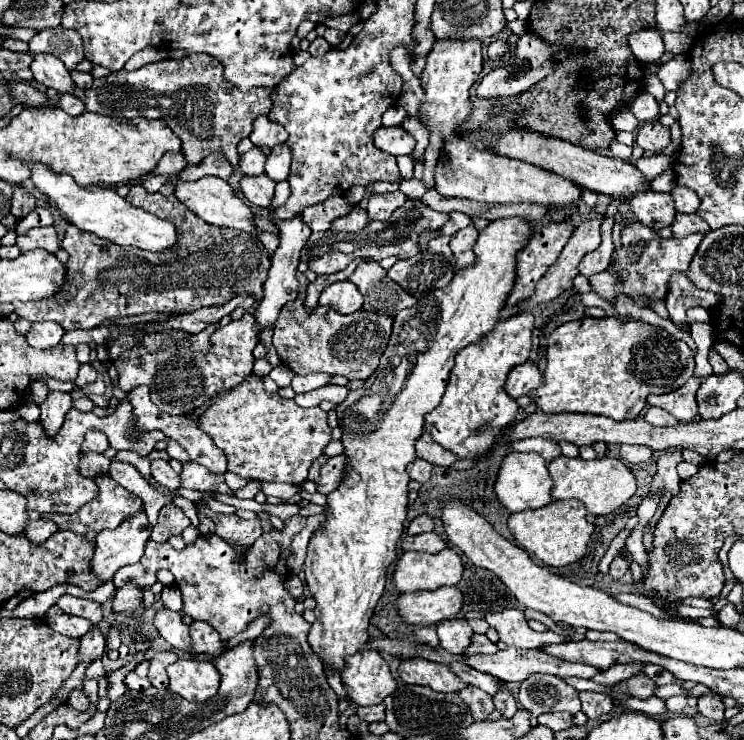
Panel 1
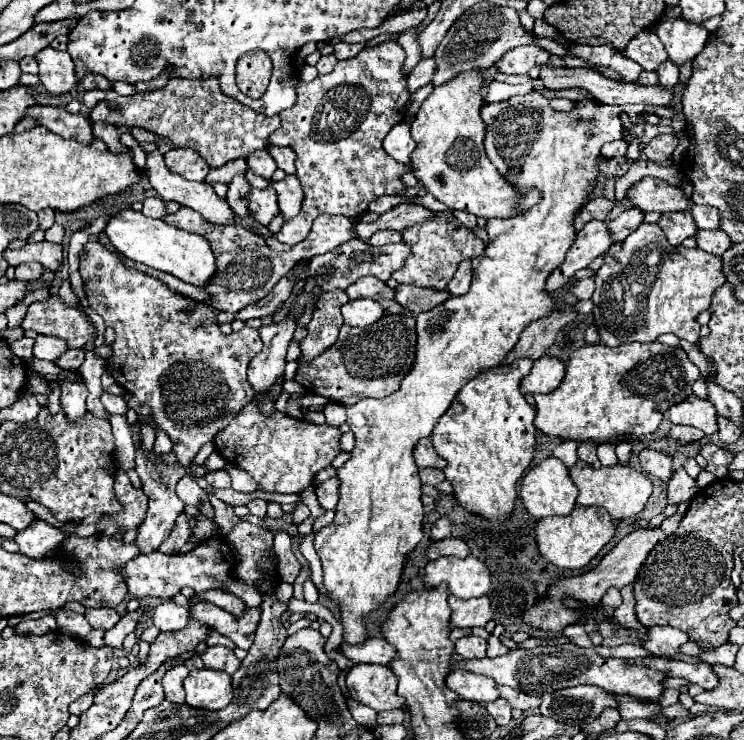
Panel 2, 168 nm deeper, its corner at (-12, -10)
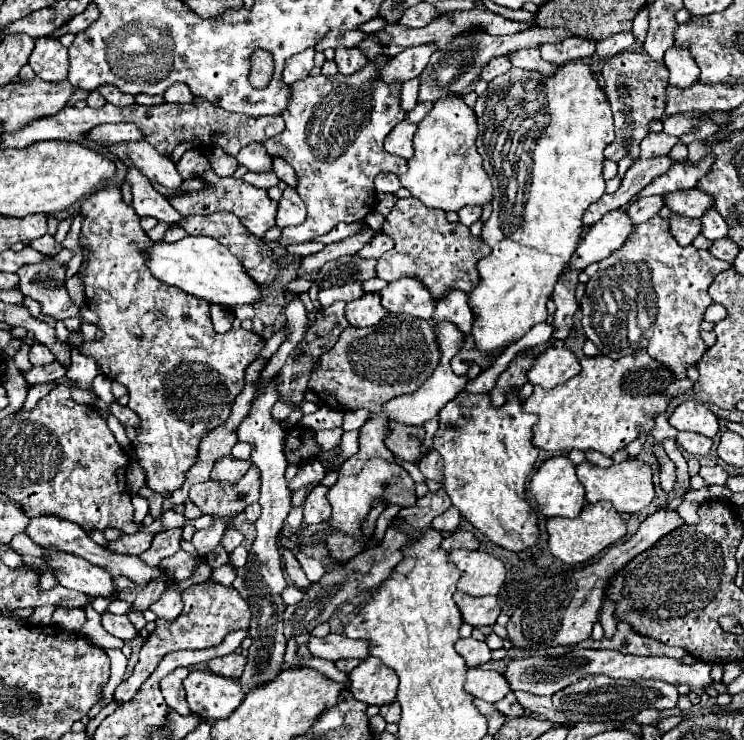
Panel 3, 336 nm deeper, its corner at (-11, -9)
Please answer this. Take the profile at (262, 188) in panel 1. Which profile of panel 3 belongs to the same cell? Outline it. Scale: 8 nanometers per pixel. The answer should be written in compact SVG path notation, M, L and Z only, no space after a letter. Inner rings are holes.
M207 170L205 174L199 176L205 186L199 192L189 192L189 194L181 194L181 196L173 196L169 198L169 204L185 218L191 214L209 214L209 212L219 212L219 210L227 210L233 212L241 218L241 222L245 224L245 228L253 234L263 238L263 234L275 226L275 214L277 214L277 202L273 202L267 196L267 190L263 188L255 188L243 180L237 178L219 178L213 170Z

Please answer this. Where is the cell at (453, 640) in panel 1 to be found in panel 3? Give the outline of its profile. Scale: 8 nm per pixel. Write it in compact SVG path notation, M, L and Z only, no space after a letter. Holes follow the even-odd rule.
M461 638L455 644L455 650L463 656L465 664L469 668L479 668L491 660L491 650L485 642L479 642L475 638Z

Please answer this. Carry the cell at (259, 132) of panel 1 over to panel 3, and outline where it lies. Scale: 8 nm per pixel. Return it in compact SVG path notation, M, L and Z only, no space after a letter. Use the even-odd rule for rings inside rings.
M273 158L273 172L275 172L277 178L283 180L287 186L297 188L297 176L295 176L295 170L293 170L283 158Z

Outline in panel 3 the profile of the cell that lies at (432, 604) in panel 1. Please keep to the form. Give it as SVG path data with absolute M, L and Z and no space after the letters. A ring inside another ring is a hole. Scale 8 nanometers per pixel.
M455 592L455 602L463 614L463 620L471 626L493 626L501 614L497 596L469 596L465 592Z

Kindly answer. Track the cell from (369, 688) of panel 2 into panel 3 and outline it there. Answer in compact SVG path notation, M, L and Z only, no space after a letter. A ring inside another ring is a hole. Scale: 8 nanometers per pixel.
M369 656L349 674L349 682L355 700L385 706L395 700L399 678L391 668L383 666L379 658Z

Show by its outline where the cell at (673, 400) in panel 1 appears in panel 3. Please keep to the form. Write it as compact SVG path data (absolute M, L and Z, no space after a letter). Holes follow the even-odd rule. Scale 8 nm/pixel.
M685 400L683 404L679 404L669 416L669 424L677 430L697 432L709 438L715 438L719 432L717 416L697 400Z

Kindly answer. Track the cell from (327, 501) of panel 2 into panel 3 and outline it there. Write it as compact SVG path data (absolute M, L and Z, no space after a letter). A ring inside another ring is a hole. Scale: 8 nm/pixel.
M323 484L311 490L311 494L303 504L303 514L305 524L319 524L331 516L331 504L327 502L327 488Z

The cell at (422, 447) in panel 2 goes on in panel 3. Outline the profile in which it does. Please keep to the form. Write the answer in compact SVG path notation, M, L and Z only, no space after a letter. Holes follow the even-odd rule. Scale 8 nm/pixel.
M399 422L389 424L389 432L385 438L385 446L401 460L421 460L425 452L421 452L425 430L421 426L407 426Z

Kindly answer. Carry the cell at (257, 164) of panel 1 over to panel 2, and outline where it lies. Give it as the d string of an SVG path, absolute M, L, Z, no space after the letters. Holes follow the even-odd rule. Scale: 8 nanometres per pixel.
M266 149L254 151L246 161L248 161L250 171L254 171L256 175L260 175L260 177L264 177L268 181L272 179L272 173L276 171L276 161L270 157L270 153Z

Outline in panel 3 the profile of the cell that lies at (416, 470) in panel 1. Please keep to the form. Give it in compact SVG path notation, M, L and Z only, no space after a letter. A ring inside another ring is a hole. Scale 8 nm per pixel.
M431 448L431 450L423 456L423 460L421 460L417 466L419 466L419 470L423 472L423 476L425 476L427 480L443 482L443 460L439 458L437 450Z

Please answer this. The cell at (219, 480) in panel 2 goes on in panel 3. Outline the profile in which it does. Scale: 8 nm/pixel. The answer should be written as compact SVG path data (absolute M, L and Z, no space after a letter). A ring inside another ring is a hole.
M223 456L215 462L213 470L211 470L211 480L223 480L223 482L231 482L235 484L253 464L249 460L239 460L235 456Z

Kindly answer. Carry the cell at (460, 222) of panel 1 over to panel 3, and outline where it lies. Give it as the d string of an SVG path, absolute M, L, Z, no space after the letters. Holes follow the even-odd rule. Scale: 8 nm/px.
M465 206L465 208L463 208L463 210L459 210L457 214L459 214L461 224L471 226L473 222L477 222L477 220L481 218L481 212L483 212L483 208L481 208L481 206Z

